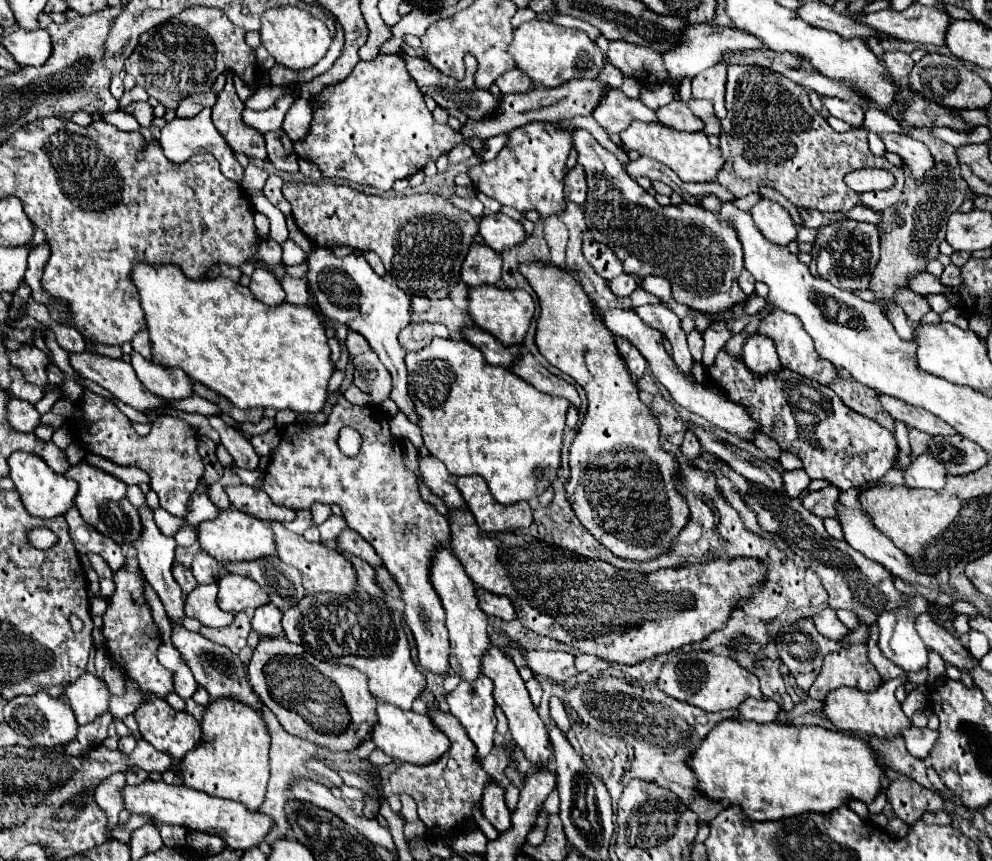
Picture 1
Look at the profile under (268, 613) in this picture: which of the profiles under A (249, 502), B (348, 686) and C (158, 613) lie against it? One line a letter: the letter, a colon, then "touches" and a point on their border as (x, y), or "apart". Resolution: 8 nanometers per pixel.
A: apart
B: touches (272, 636)
C: apart

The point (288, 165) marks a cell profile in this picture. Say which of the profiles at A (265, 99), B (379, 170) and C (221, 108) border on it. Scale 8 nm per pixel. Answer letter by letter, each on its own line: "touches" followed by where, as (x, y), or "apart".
A: apart
B: touches (294, 150)
C: touches (265, 146)

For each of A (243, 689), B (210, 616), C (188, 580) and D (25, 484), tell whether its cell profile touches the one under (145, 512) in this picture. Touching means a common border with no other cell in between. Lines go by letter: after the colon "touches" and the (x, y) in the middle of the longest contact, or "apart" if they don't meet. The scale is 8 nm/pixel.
A: touches (176, 623)
B: touches (184, 605)
C: touches (175, 580)
D: apart

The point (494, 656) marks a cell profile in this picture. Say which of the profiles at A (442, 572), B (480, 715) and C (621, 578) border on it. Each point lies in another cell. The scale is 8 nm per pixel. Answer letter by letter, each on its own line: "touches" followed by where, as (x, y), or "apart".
A: touches (481, 660)
B: touches (493, 688)
C: apart

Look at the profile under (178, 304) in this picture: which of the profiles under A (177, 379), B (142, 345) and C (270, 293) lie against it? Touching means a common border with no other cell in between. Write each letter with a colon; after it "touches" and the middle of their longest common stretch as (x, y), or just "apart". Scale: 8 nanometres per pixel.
A: touches (173, 366)
B: touches (149, 342)
C: touches (261, 300)

